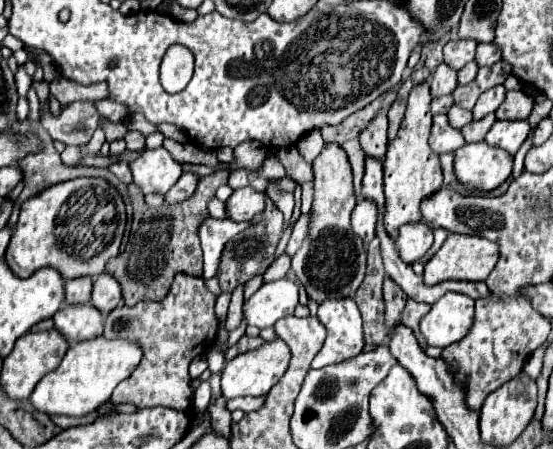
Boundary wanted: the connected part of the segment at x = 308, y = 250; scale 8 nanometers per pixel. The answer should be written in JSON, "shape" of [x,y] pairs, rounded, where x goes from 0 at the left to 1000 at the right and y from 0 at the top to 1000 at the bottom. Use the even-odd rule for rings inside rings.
{"shape":[[[590,318],[564,359],[568,376],[568,452],[561,523],[528,572],[528,604],[539,612],[561,666],[582,675],[600,661],[637,661],[658,621],[662,555],[637,519],[633,474],[644,457],[637,421],[637,376],[626,336],[611,318]]]}

